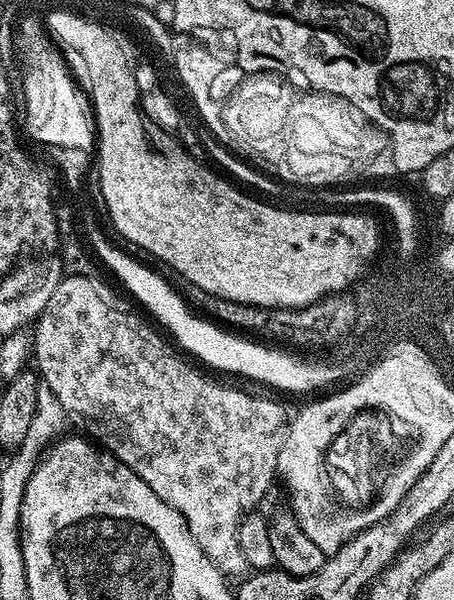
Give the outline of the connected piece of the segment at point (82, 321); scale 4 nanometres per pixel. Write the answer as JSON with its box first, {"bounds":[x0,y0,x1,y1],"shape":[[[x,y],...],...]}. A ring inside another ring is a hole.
{"bounds":[33,275,289,577],"shape":[[[64,275],[63,280],[57,282],[57,290],[53,290],[49,302],[45,302],[45,310],[35,321],[33,325],[33,364],[42,383],[57,398],[57,402],[61,402],[68,417],[74,423],[76,420],[84,428],[82,431],[92,441],[98,442],[112,456],[117,457],[125,466],[129,466],[129,470],[133,470],[133,474],[137,474],[137,478],[141,478],[141,482],[145,482],[145,486],[149,486],[149,490],[153,490],[153,494],[157,494],[157,498],[161,498],[161,502],[165,502],[173,510],[177,510],[177,514],[181,514],[181,518],[185,518],[185,522],[189,526],[189,534],[193,534],[197,546],[201,546],[201,550],[207,555],[209,562],[213,562],[213,566],[217,566],[224,577],[246,577],[249,569],[245,554],[241,552],[241,542],[237,542],[237,530],[241,526],[244,516],[260,507],[259,503],[266,498],[271,483],[276,483],[281,446],[289,427],[289,412],[286,412],[277,401],[270,400],[267,396],[250,396],[249,393],[242,392],[239,388],[226,388],[225,385],[217,384],[209,377],[202,376],[194,368],[194,366],[196,367],[194,363],[186,364],[181,358],[183,356],[170,344],[171,349],[141,317],[134,316],[133,313],[126,312],[123,308],[115,308],[115,300],[111,297],[110,290],[102,288],[96,280],[94,275]]]}

